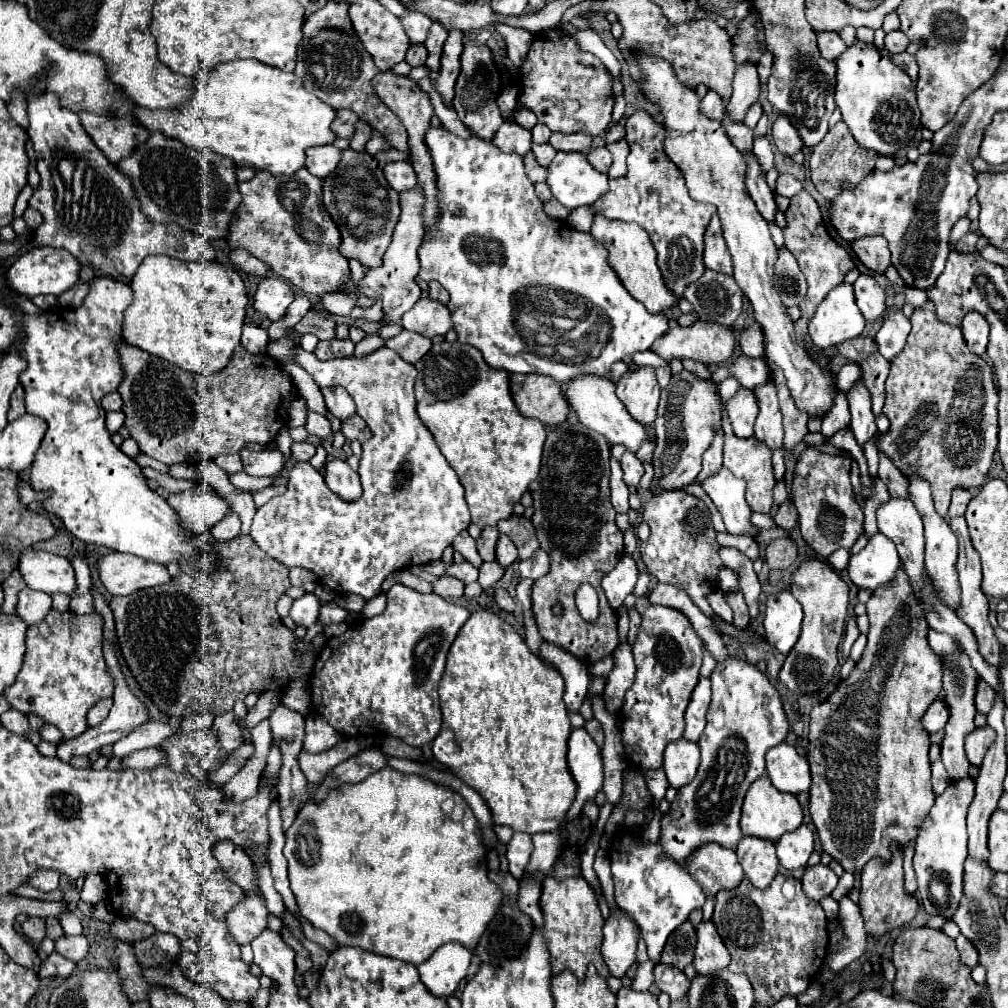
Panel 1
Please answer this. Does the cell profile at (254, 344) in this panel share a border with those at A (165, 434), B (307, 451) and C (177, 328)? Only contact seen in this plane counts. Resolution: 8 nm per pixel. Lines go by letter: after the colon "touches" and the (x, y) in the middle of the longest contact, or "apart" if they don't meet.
A: touches (248, 350)
B: apart
C: touches (241, 332)

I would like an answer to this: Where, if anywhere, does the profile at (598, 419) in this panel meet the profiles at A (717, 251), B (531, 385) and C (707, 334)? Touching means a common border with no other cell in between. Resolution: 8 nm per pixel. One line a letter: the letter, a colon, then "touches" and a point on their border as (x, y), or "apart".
A: apart
B: touches (565, 398)
C: apart

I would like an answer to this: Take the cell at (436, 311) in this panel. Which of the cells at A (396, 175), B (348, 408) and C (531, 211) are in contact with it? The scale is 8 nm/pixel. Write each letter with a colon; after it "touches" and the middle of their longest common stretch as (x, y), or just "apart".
A: apart
B: apart
C: touches (451, 315)

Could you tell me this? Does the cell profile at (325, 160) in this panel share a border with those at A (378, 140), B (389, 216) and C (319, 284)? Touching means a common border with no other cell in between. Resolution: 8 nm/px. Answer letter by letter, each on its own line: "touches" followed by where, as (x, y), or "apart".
A: apart
B: touches (338, 165)
C: touches (314, 174)

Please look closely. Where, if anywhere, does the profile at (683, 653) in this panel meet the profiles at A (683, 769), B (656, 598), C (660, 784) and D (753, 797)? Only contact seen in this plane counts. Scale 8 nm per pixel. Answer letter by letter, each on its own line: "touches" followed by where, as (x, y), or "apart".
A: touches (666, 747)
B: touches (670, 607)
C: touches (652, 769)
D: apart

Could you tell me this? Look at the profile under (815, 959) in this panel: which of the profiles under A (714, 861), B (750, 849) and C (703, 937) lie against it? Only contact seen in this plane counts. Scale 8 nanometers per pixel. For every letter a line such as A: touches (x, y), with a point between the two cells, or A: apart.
A: touches (728, 889)
B: touches (758, 887)
C: touches (722, 941)

